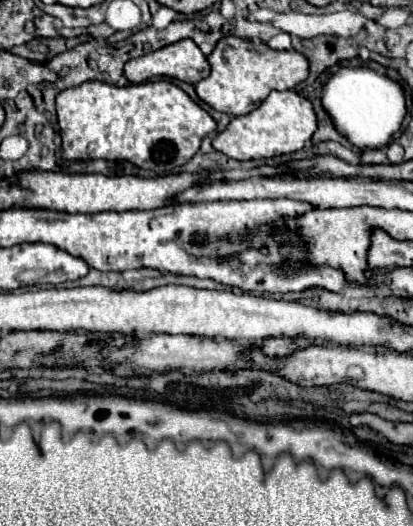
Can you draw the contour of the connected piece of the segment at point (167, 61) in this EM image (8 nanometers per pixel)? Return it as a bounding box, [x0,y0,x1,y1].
[124,39,210,83]

